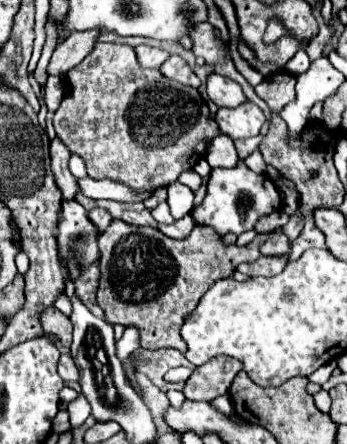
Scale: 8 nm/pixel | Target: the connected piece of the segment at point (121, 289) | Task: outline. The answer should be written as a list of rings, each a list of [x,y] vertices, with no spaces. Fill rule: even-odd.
[[[119,219],[101,233],[101,279],[97,305],[111,325],[137,327],[143,349],[173,347],[185,353],[185,343],[177,335],[185,315],[193,311],[197,299],[219,279],[231,277],[239,263],[257,259],[259,245],[269,235],[257,235],[247,247],[225,245],[213,227],[195,225],[189,237],[171,239],[153,227],[135,227]]]

